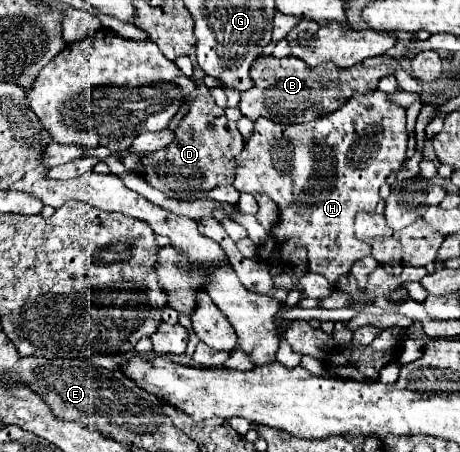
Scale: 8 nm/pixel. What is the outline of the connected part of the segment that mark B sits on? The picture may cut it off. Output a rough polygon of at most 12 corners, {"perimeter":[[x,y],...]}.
{"perimeter":[[259,57],[239,109],[251,121],[307,123],[355,93],[393,65],[309,67]]}

